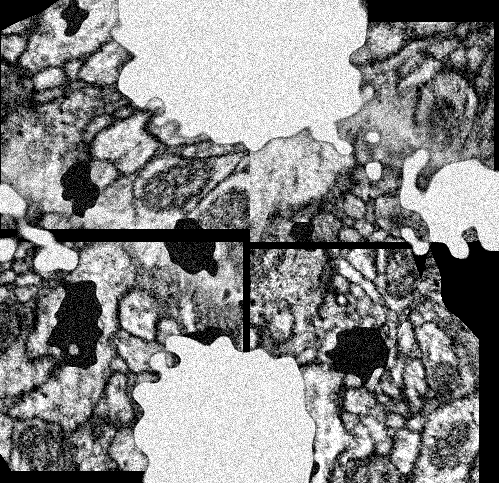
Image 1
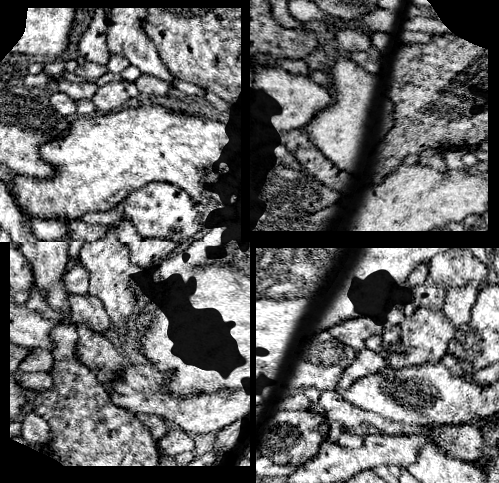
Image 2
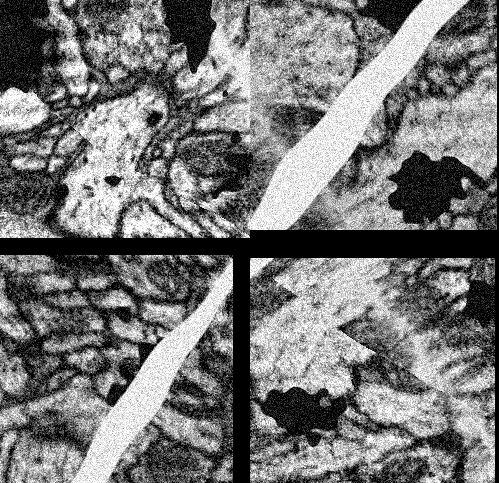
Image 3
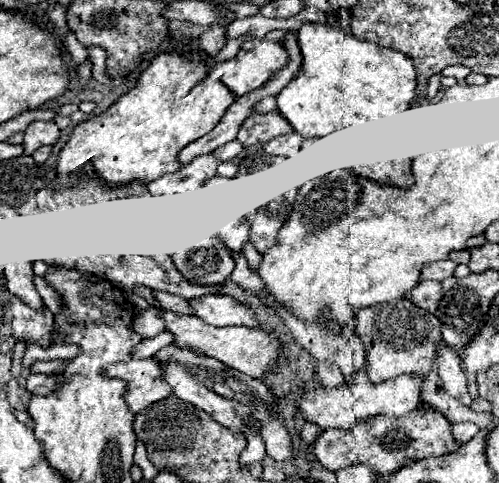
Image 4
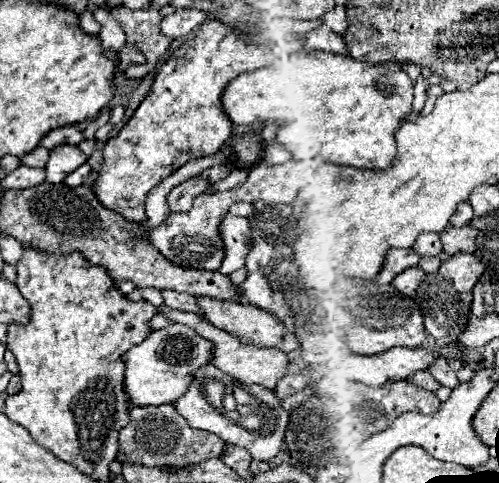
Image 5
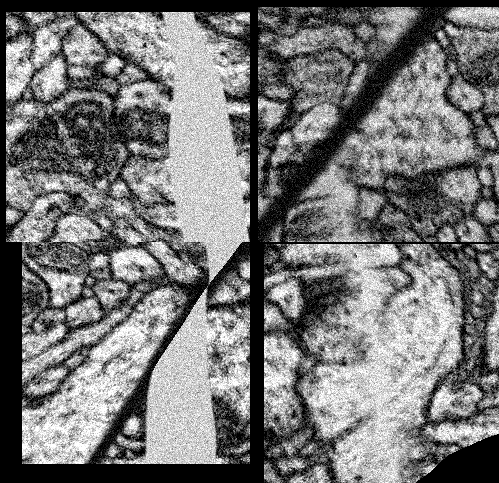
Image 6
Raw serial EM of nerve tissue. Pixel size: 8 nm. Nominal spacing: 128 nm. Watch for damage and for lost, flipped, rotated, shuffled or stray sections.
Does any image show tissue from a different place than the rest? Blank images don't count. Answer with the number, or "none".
none

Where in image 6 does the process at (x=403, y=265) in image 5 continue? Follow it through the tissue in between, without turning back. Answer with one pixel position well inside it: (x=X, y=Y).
(x=137, y=263)

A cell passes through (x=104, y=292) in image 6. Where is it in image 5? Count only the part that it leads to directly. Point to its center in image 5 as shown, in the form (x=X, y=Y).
(x=429, y=245)

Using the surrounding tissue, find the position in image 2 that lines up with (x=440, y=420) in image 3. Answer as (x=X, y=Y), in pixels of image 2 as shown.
(x=330, y=399)

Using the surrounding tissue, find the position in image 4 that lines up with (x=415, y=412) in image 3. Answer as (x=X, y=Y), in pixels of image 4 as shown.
(x=399, y=371)

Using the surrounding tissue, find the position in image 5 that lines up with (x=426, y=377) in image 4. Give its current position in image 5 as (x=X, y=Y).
(x=402, y=353)

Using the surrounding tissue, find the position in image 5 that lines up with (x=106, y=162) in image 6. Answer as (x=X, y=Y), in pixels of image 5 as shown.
(x=310, y=406)

